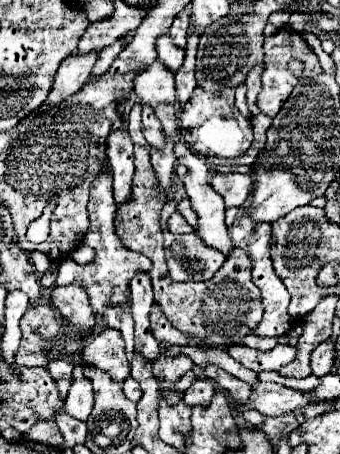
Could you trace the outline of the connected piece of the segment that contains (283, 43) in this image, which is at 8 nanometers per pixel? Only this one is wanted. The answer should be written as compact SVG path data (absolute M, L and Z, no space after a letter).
M289 26L281 28L277 34L265 38L263 52L265 52L265 72L263 72L263 90L261 90L261 94L257 96L257 106L259 106L259 110L261 110L265 116L271 116L271 118L273 118L273 116L281 110L283 102L289 98L293 86L297 84L297 76L293 76L291 70L289 70L289 62L291 62L291 60L301 60L301 62L303 62L303 74L305 74L307 78L319 76L323 70L321 70L321 66L319 66L317 54L307 46L307 42L301 38L301 34L297 34L297 32L291 30Z

